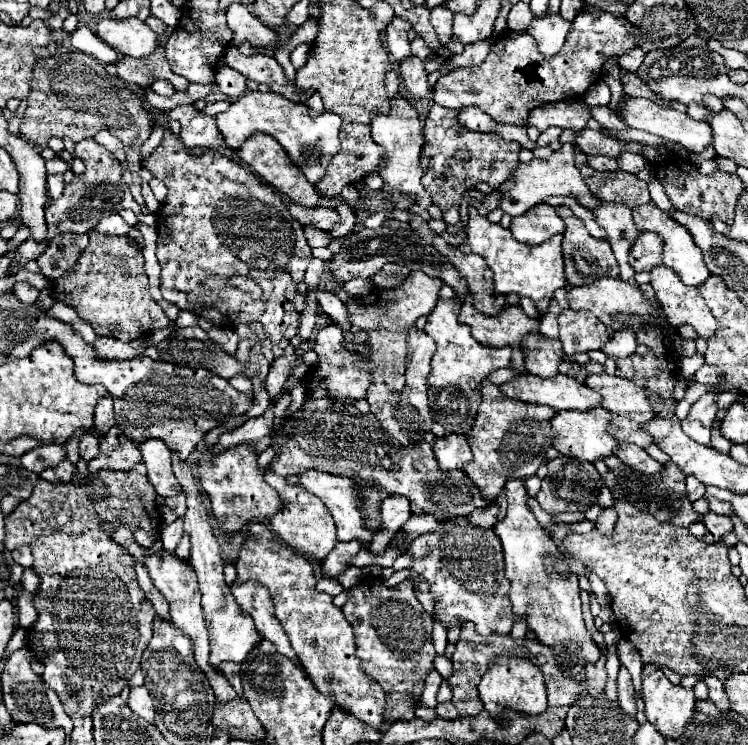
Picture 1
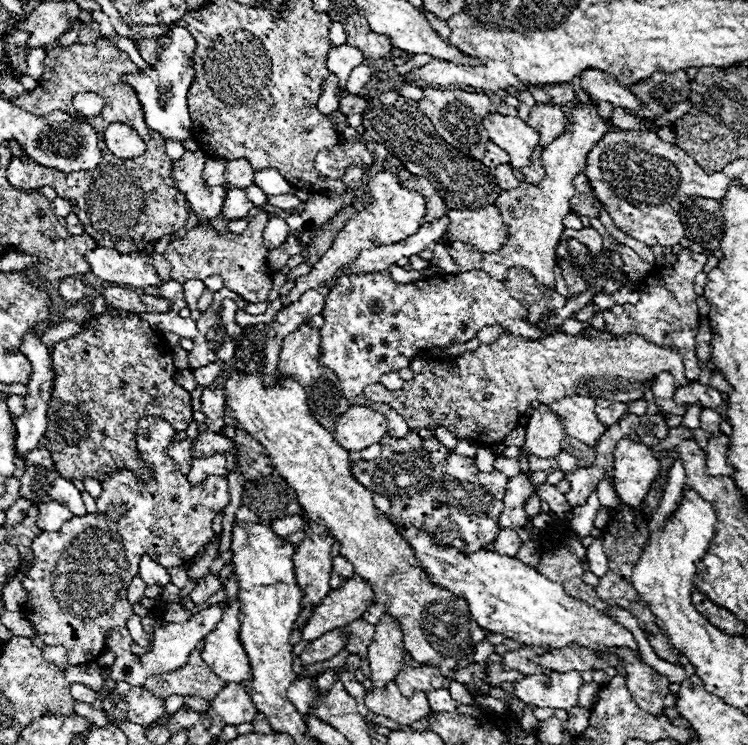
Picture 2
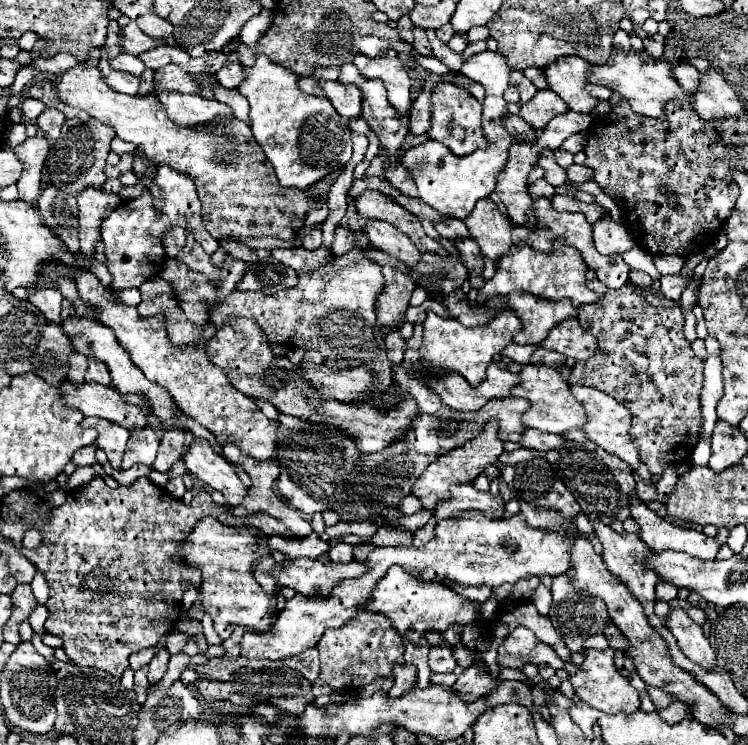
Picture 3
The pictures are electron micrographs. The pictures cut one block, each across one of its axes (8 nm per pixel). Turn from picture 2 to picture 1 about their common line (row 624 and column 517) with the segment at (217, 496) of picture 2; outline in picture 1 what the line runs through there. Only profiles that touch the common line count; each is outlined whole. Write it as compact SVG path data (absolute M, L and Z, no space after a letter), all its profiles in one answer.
M582 12L574 18L566 44L552 58L546 58L536 50L536 42L528 32L506 32L490 46L490 54L480 66L458 68L448 76L438 78L432 100L444 108L456 110L476 106L500 124L520 126L530 110L570 96L580 98L590 84L598 82L602 64L608 56L620 56L636 46L628 36L628 28L630 24L626 18Z

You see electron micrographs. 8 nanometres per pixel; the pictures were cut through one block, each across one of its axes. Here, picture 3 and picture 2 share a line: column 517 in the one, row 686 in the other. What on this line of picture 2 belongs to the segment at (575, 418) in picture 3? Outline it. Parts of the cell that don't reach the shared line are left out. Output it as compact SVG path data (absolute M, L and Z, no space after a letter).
M394 682L366 692L366 708L372 714L386 716L400 726L412 726L432 712L424 692L416 692L412 698L404 698Z

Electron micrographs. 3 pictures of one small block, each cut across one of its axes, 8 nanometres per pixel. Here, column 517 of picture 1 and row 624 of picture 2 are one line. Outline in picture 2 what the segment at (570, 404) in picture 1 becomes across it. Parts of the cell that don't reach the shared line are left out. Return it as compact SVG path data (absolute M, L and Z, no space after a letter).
M384 614L376 624L366 658L372 670L374 688L384 688L390 680L396 680L396 674L402 670L404 654L406 650L402 644L400 624L390 614Z

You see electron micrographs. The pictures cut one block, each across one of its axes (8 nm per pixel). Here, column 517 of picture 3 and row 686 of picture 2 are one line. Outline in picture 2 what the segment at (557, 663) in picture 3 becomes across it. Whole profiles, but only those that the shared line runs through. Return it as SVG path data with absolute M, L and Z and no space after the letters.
M612 648L616 656L622 658L622 662L632 664L626 668L626 684L632 692L636 704L644 708L650 714L662 714L664 710L664 698L670 692L670 682L666 676L658 674L652 666L642 662L638 656L634 656L632 650L626 648Z

